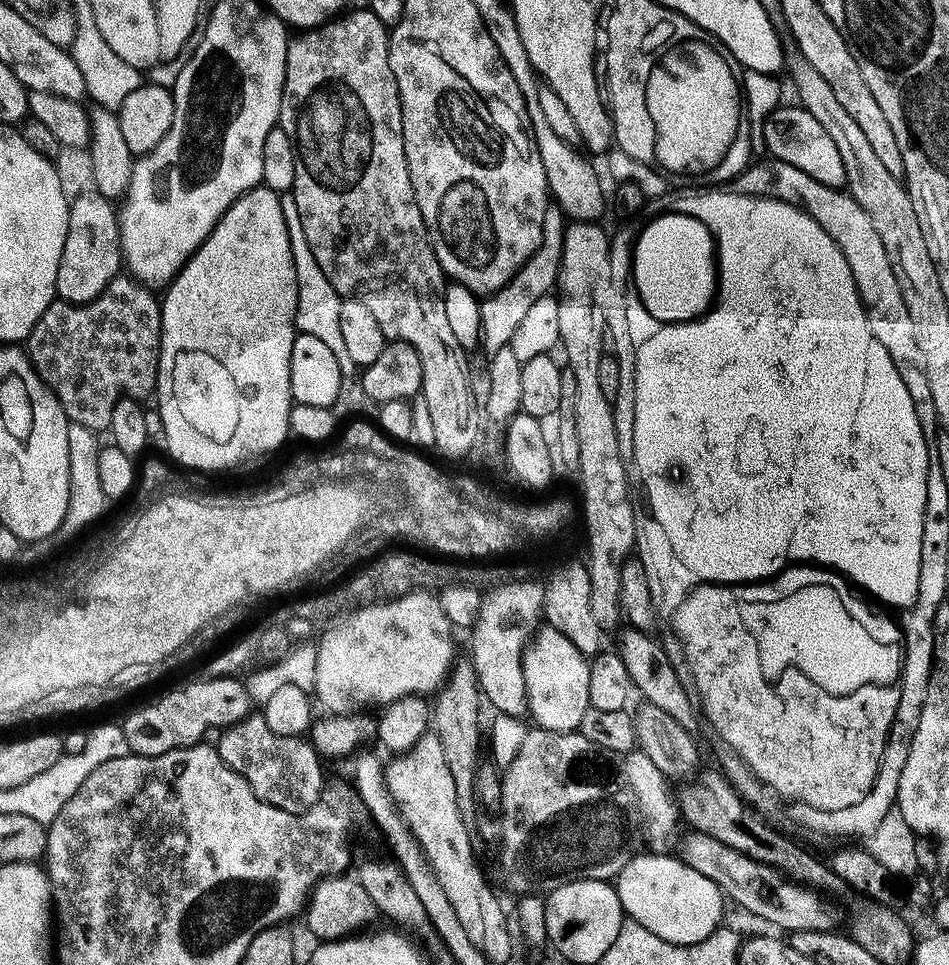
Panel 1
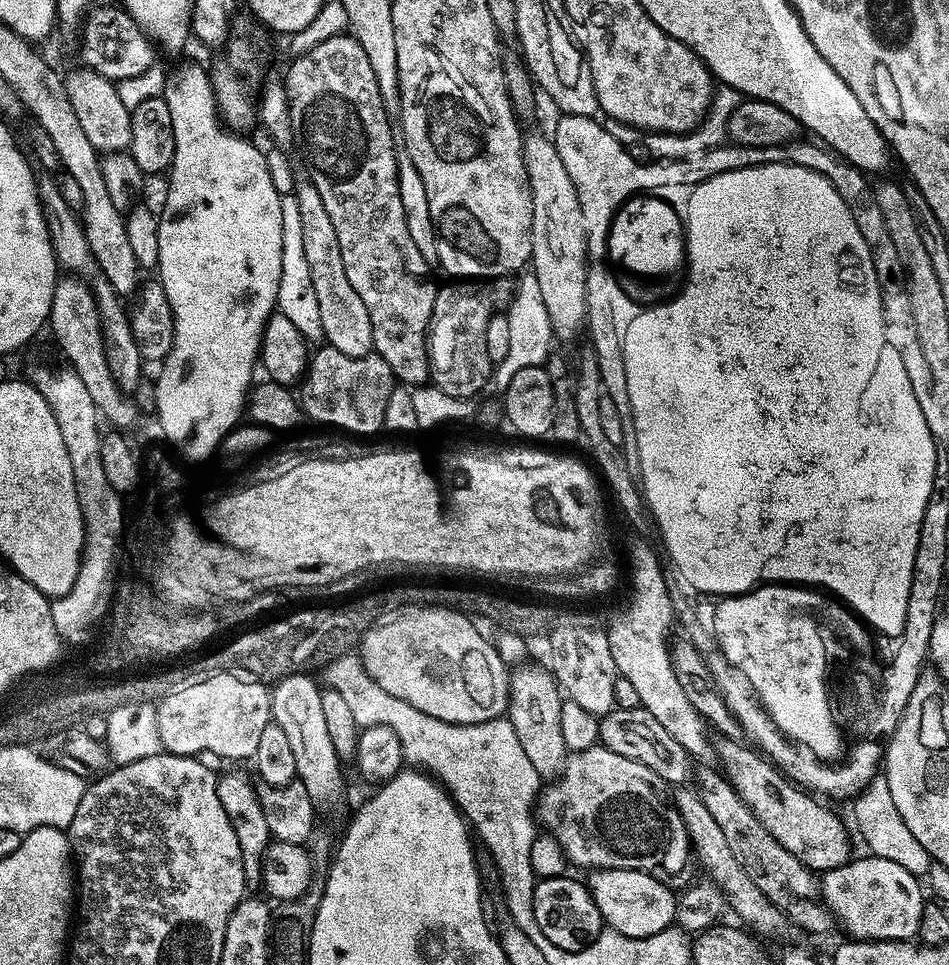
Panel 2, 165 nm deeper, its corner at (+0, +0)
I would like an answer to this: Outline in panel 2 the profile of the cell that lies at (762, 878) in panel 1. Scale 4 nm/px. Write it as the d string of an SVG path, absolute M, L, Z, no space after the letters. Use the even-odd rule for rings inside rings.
M873 855L865 857L846 863L823 877L823 903L855 941L913 941L918 936L927 905L923 883L919 877L886 858Z

